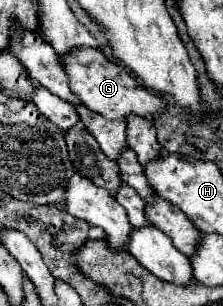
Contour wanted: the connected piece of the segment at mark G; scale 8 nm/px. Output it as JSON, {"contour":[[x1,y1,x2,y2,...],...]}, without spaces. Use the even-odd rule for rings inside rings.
{"contour":[[78,48,78,50,70,52,62,64,64,64,66,74,70,76,72,92,76,92,82,98,82,104,88,110,98,112,108,120,122,120,128,114,150,118,156,112,162,112,166,108,166,102,162,96,140,86,136,82,136,78,124,66,110,62,100,50]]}

